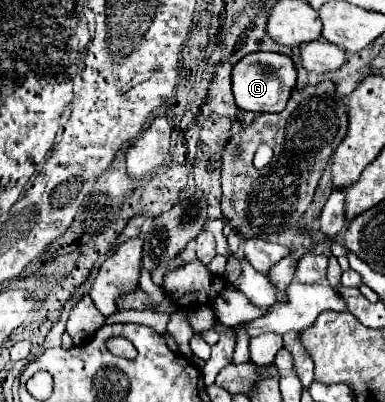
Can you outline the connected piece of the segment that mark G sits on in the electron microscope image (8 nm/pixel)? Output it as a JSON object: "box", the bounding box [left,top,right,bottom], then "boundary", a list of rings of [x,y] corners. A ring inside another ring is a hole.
{"box":[232,52,296,114],"boundary":[[[252,52],[252,54],[244,56],[232,68],[232,96],[234,96],[236,106],[244,112],[256,112],[258,114],[258,112],[280,112],[280,110],[284,110],[294,86],[296,86],[294,62],[288,56],[280,56],[278,52]]]}

